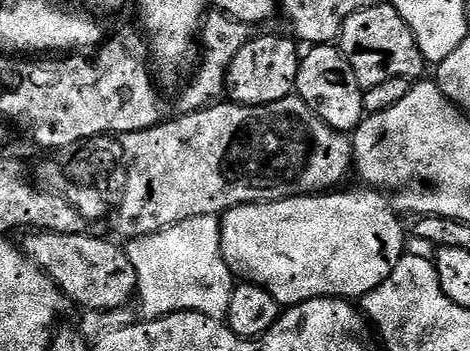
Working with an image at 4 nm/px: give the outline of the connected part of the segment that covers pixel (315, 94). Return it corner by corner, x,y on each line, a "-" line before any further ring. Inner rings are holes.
319,44
310,47
308,51
309,53
301,56
296,95
300,96
316,116
323,118
327,126
331,126
336,132
352,133
366,115
363,106
365,94
361,83
355,78
340,47
333,44

